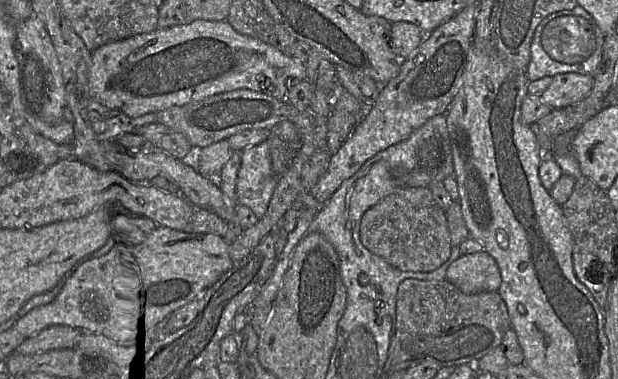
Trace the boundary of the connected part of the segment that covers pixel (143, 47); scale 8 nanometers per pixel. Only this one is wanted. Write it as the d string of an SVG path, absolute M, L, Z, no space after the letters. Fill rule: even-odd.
M195 20L189 24L156 29L100 46L91 53L88 87L90 99L113 111L145 115L236 89L249 89L278 100L286 100L289 82L293 78L308 79L305 65L294 56L287 56L270 44L238 33L227 20Z

